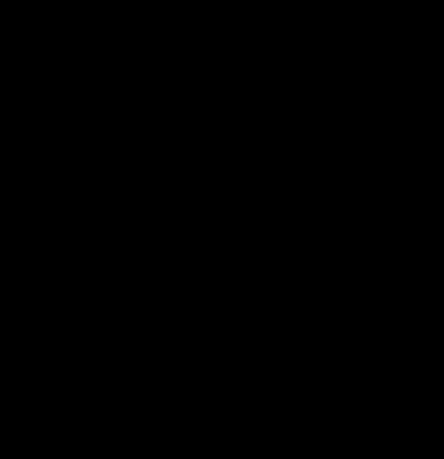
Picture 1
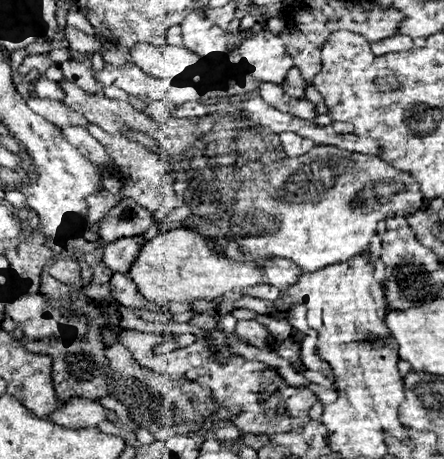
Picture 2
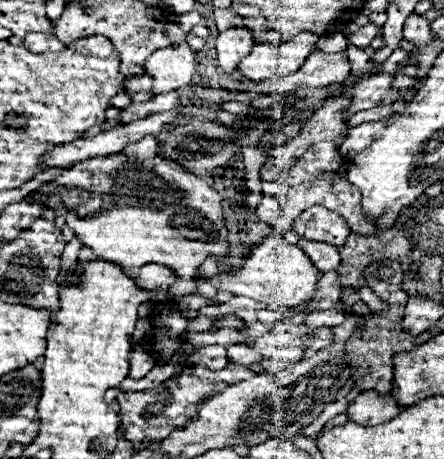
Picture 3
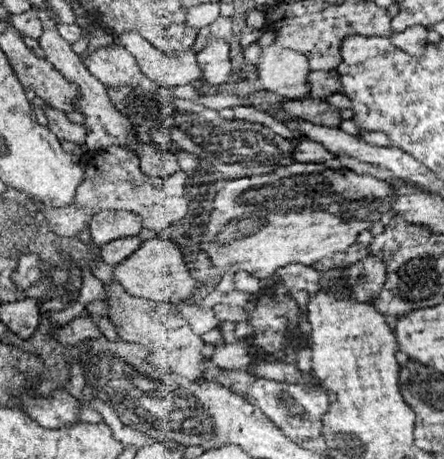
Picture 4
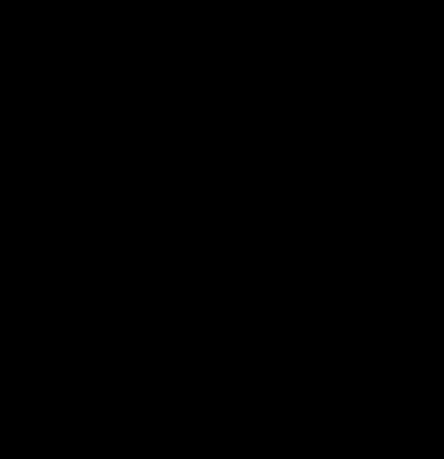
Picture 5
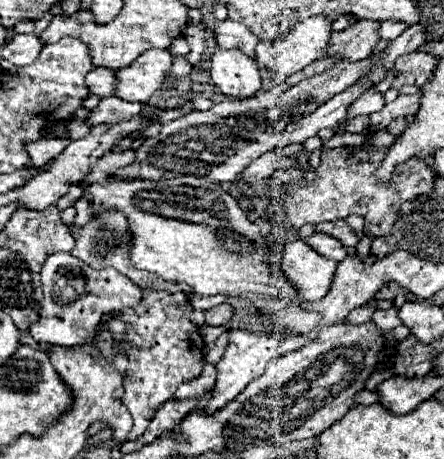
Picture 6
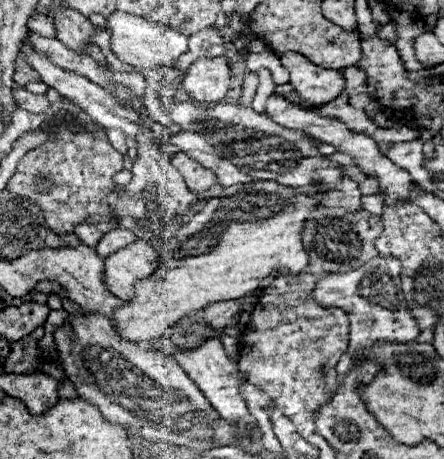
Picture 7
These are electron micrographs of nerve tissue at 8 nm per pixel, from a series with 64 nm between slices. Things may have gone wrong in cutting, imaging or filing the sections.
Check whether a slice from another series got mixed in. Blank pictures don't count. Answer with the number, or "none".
none

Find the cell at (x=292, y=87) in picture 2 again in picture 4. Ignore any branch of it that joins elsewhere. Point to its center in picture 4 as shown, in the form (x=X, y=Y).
(x=324, y=85)

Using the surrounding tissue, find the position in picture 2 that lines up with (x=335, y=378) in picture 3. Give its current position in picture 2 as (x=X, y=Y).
(x=107, y=380)

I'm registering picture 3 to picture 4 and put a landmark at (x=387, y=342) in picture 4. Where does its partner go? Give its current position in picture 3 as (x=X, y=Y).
(x=53, y=342)

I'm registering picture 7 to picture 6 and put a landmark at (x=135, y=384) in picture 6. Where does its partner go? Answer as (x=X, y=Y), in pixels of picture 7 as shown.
(x=308, y=384)

